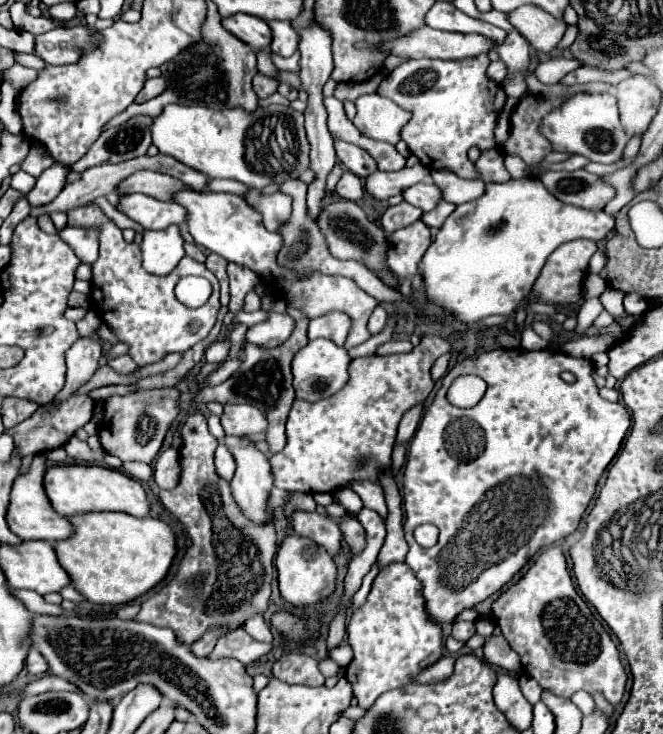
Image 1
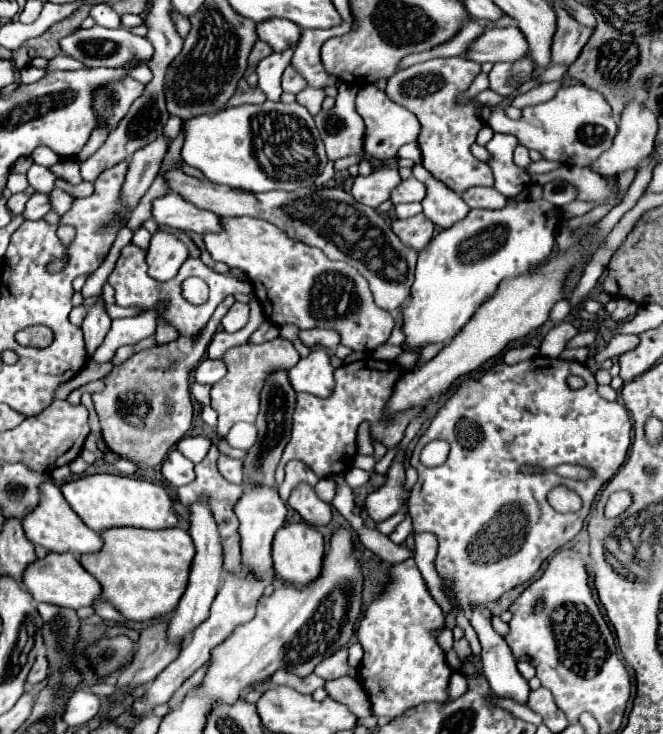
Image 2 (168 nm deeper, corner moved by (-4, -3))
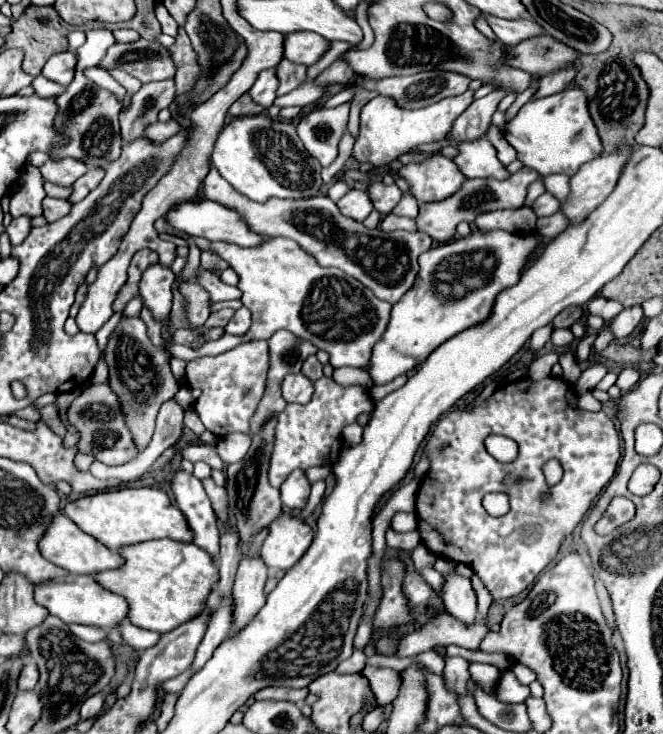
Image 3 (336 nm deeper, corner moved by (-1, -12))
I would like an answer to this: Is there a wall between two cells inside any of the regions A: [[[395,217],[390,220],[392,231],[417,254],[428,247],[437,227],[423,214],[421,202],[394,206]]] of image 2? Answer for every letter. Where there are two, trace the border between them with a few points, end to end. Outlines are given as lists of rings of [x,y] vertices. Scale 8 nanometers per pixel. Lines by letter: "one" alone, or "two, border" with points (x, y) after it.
A: two, border (422, 213), (419, 212), (409, 218), (394, 219)

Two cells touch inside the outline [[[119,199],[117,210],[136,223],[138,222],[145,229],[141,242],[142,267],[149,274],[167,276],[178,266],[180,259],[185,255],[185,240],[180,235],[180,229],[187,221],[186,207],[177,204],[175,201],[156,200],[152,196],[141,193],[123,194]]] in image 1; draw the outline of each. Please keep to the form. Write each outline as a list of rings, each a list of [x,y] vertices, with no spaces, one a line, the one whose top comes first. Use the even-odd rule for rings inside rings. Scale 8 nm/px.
[[[123,194],[117,210],[124,213],[145,230],[165,230],[168,226],[185,225],[187,210],[175,201],[156,200],[146,194]]]
[[[172,225],[165,230],[144,230],[141,242],[141,258],[142,267],[146,272],[156,276],[167,276],[178,266],[180,259],[185,255],[185,240],[180,235],[180,229],[181,227],[178,225]]]

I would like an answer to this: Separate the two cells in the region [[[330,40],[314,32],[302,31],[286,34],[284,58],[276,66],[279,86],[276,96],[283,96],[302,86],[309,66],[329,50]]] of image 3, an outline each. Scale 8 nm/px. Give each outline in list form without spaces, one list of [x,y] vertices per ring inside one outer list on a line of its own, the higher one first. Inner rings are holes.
[[[292,32],[284,40],[284,58],[309,67],[329,50],[329,45],[330,40],[314,32]]]
[[[282,58],[281,62],[276,66],[276,76],[279,79],[279,86],[276,96],[283,96],[291,90],[302,86],[306,80],[306,72],[308,66],[291,62],[288,58]]]

